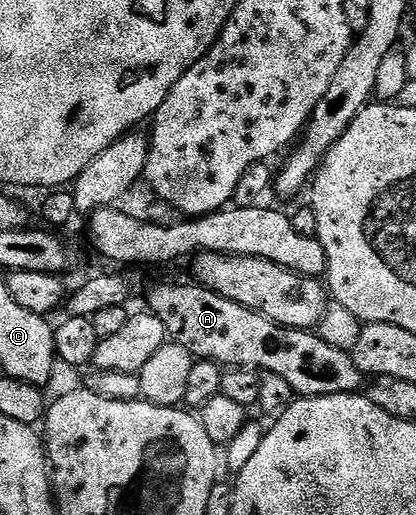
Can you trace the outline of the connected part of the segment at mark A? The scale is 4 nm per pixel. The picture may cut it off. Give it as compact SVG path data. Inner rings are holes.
M196 282L190 283L157 283L149 291L148 310L159 317L165 326L166 336L180 341L198 360L211 359L214 362L230 367L252 367L260 372L270 371L283 377L298 396L311 395L348 395L362 390L363 376L355 365L350 352L339 349L321 339L320 334L299 327L284 327L258 311L247 309L210 287L202 287Z

